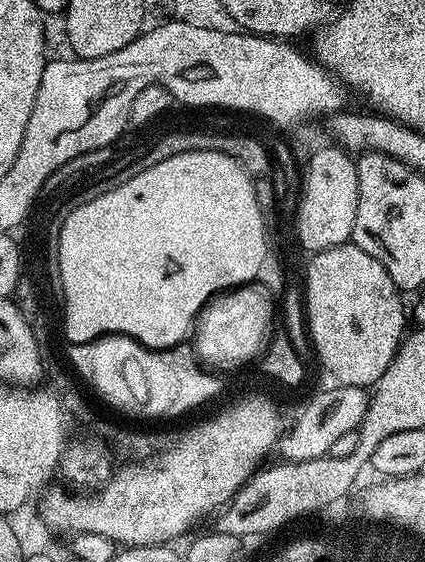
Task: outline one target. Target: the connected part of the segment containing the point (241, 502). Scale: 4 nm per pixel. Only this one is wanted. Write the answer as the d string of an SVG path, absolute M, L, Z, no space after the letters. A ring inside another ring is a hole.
M348 453L347 457L322 456L300 463L280 461L278 465L270 468L267 466L255 472L253 478L217 514L215 530L239 539L250 537L254 533L262 536L276 533L286 523L344 498L353 485L355 488L363 468L370 461L369 455L366 455L366 459L354 459L354 455Z

